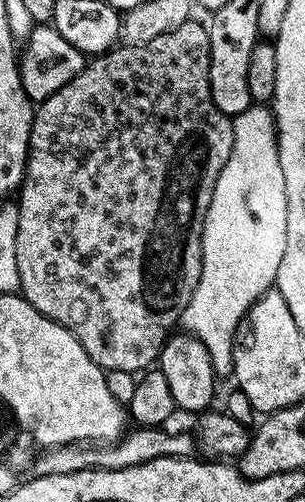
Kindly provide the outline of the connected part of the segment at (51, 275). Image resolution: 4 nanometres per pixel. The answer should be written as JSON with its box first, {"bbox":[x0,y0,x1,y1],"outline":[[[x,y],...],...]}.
{"bbox":[16,19,233,375],"outline":[[[197,19],[180,23],[180,27],[176,27],[176,31],[168,31],[164,35],[156,35],[156,39],[148,39],[148,43],[140,43],[139,45],[122,43],[111,49],[109,53],[97,54],[93,59],[87,60],[86,66],[82,68],[80,75],[76,75],[76,79],[72,79],[72,83],[64,83],[64,87],[60,87],[60,91],[56,91],[56,95],[44,99],[35,108],[32,135],[30,136],[30,154],[26,160],[26,174],[22,177],[22,188],[16,197],[18,207],[16,267],[18,268],[20,293],[21,296],[26,298],[28,303],[32,303],[32,307],[36,307],[36,311],[40,311],[40,315],[44,315],[48,319],[60,323],[68,331],[72,331],[72,335],[80,343],[80,347],[84,347],[84,351],[88,351],[88,355],[103,371],[128,371],[129,373],[138,375],[143,371],[149,370],[157,362],[158,356],[162,354],[162,348],[166,345],[170,334],[175,332],[176,326],[181,322],[184,307],[188,307],[188,303],[196,291],[196,283],[200,279],[204,219],[208,215],[208,207],[212,203],[216,179],[220,175],[224,163],[228,163],[228,155],[232,155],[233,146],[233,120],[224,111],[220,111],[220,107],[216,107],[216,103],[212,99],[212,87],[210,86],[210,30],[203,22],[201,25]]]}

